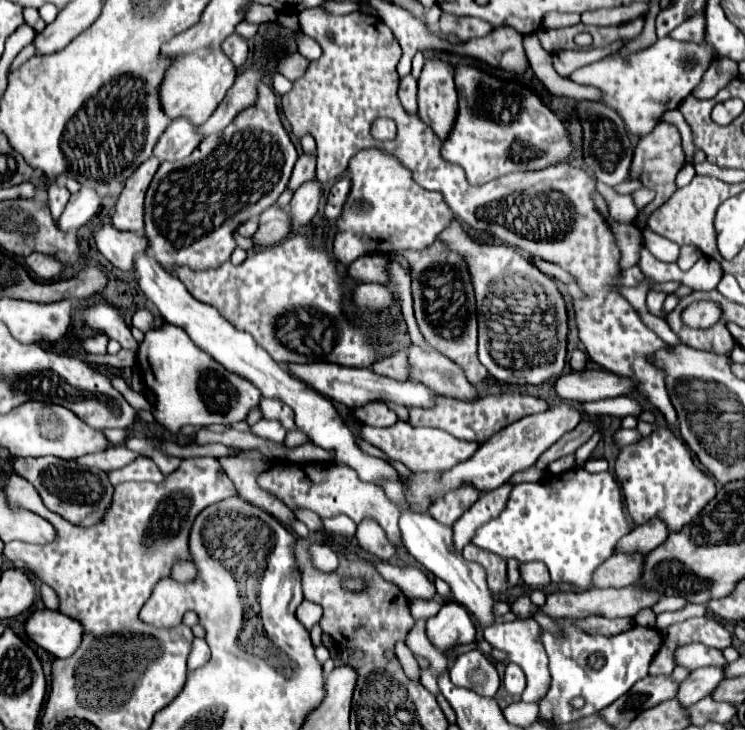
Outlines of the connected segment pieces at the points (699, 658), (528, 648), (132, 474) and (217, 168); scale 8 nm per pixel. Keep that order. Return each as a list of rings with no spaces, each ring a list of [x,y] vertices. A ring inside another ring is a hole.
[[[688,644],[678,648],[678,664],[686,666],[688,670],[696,670],[702,666],[724,666],[726,660],[716,648],[708,648],[704,644]]]
[[[534,618],[496,624],[496,628],[488,628],[488,630],[484,632],[484,638],[492,644],[492,648],[498,648],[498,650],[506,652],[508,662],[518,664],[518,666],[522,668],[522,672],[526,674],[526,690],[522,692],[522,700],[524,700],[524,702],[536,702],[536,700],[540,700],[542,696],[546,696],[546,692],[548,692],[548,688],[550,688],[548,660],[546,660],[542,642],[538,640],[538,632],[540,632],[540,626],[536,624]]]
[[[138,456],[126,468],[110,470],[106,474],[108,474],[112,486],[118,486],[122,482],[162,482],[164,480],[164,474],[158,470],[158,466],[144,456]]]
[[[268,84],[258,90],[258,104],[240,112],[232,124],[208,136],[188,158],[160,164],[146,192],[144,226],[148,254],[164,268],[176,264],[198,268],[216,268],[230,260],[236,248],[234,230],[276,204],[288,186],[296,164],[296,146],[292,144],[276,106],[276,94]]]

